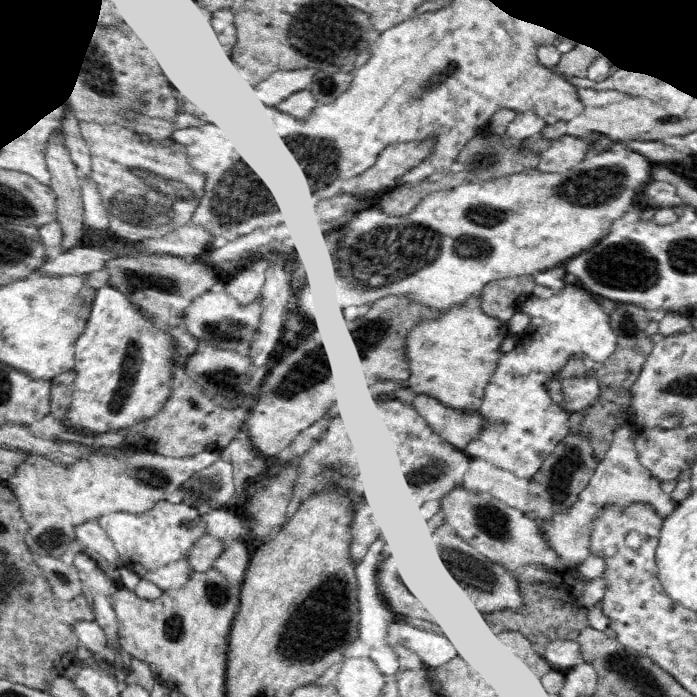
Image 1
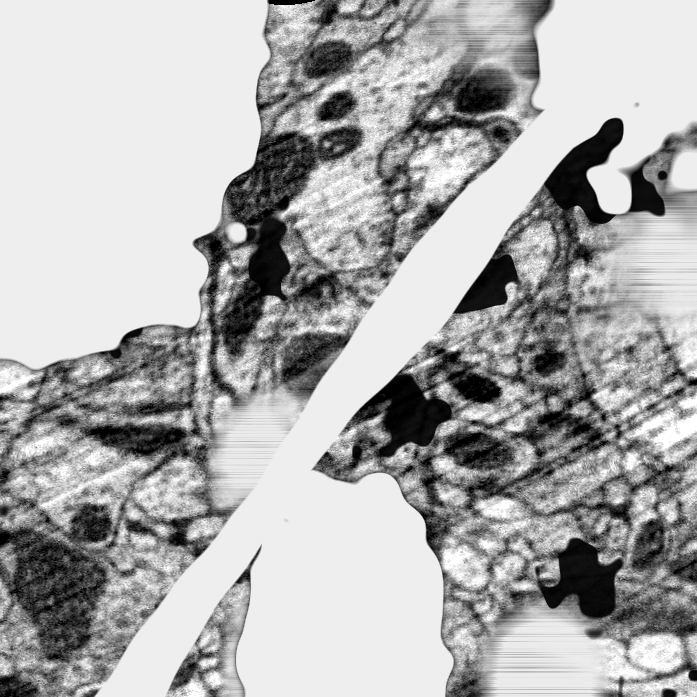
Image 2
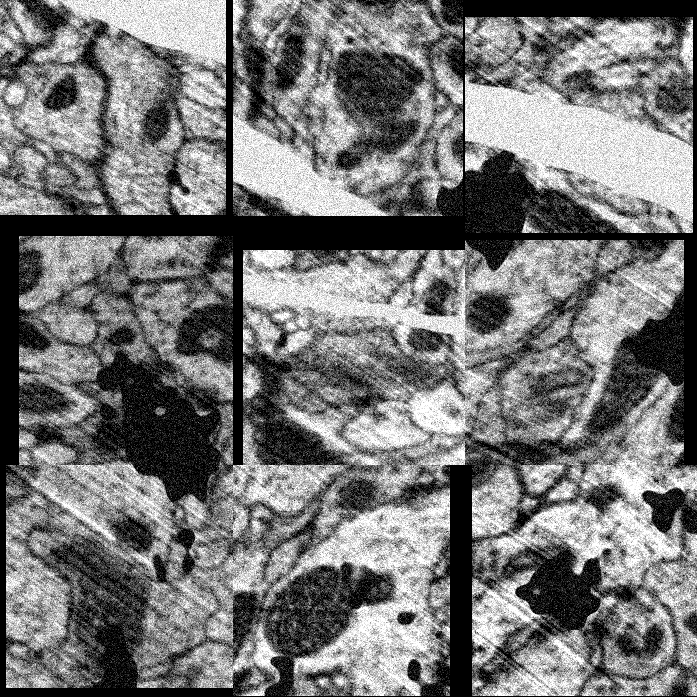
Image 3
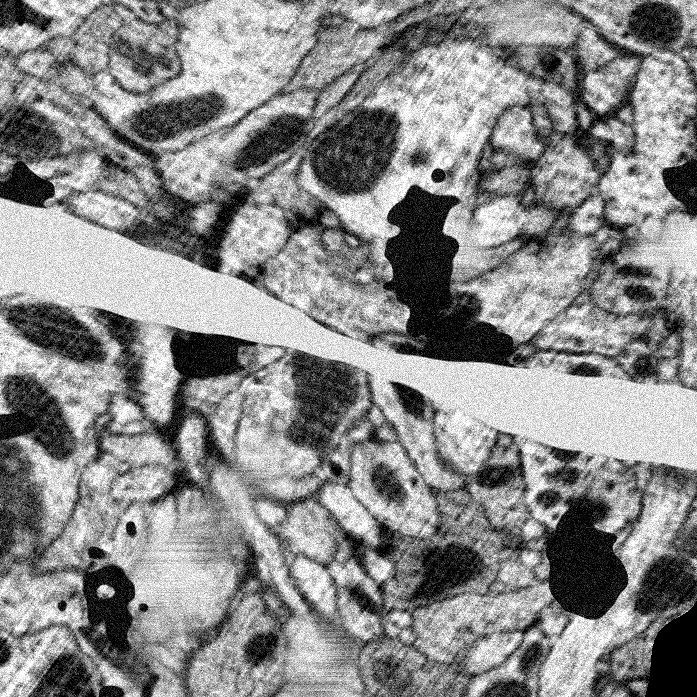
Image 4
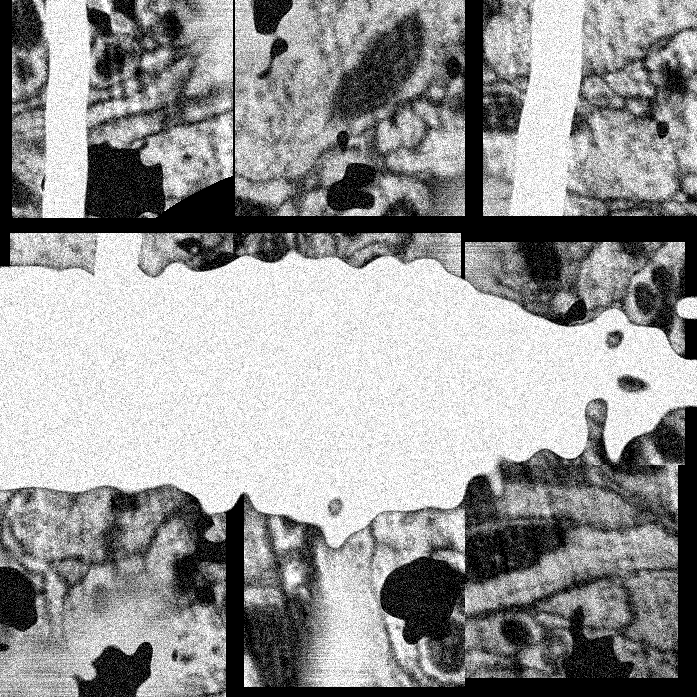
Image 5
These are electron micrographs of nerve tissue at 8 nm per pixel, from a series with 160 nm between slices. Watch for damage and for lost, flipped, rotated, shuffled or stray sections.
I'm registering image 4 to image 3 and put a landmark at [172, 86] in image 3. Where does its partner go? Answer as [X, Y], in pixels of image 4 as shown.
[308, 584]

